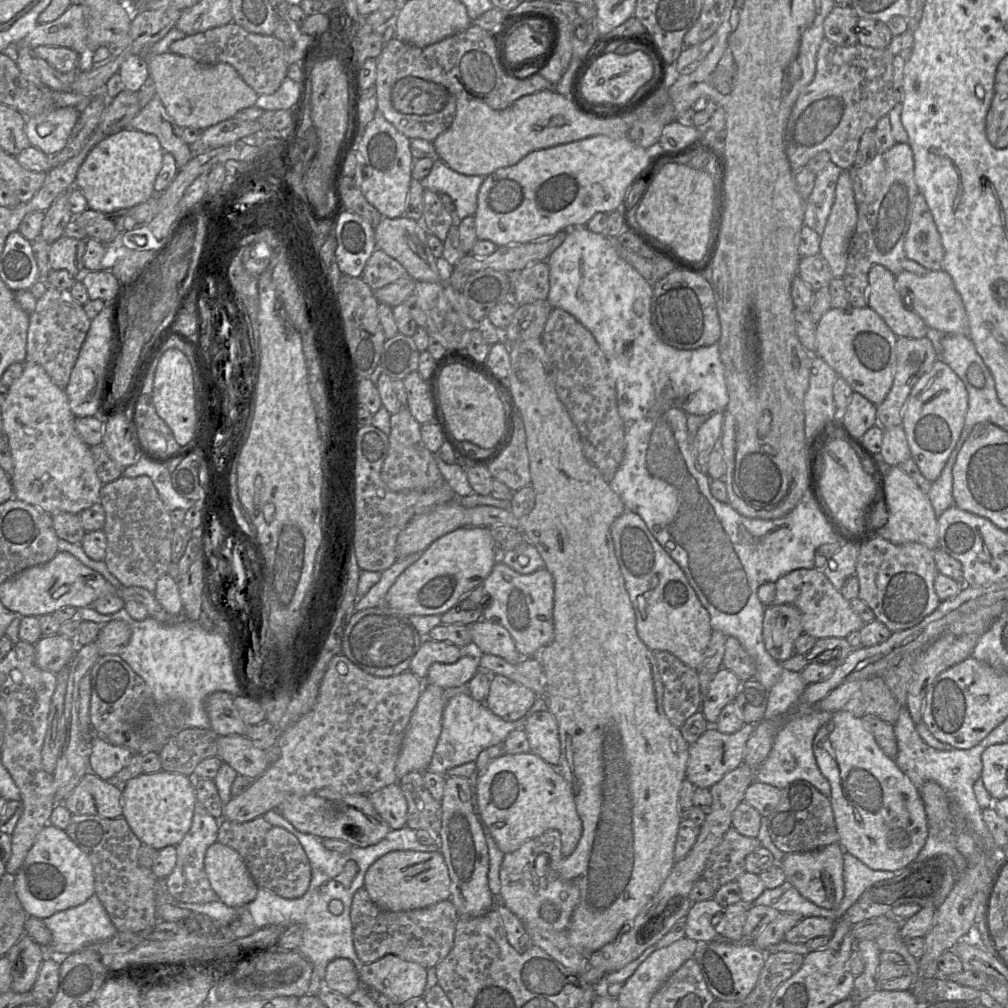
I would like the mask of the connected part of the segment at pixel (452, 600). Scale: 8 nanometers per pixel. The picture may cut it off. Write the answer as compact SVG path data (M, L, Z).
M462 527L435 540L388 590L384 605L398 614L442 615L490 574L499 559L488 527Z

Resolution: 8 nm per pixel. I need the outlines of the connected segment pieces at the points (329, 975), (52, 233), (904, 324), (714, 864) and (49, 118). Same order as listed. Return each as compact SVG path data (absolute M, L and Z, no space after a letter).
M336 958L328 964L324 982L327 989L345 997L349 997L360 986L358 972L346 958Z
M69 191L61 193L45 212L40 237L50 245L63 236L66 225L73 220L68 198Z
M873 265L868 272L867 306L873 309L897 337L923 338L928 327L912 309L907 307L895 289L895 275L882 265Z
M731 826L718 846L712 850L702 878L715 891L725 884L737 880L746 872L745 859L747 855L761 846L757 837L743 836Z
M72 106L56 108L27 118L25 133L32 146L47 155L52 155L66 146L79 116L79 108Z

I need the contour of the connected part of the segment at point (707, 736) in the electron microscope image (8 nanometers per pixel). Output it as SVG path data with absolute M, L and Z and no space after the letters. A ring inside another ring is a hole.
M745 723L735 733L725 734L714 726L709 728L688 747L689 759L686 769L686 779L695 787L711 788L720 781L725 774L736 769L744 759L746 743L755 730L756 724Z

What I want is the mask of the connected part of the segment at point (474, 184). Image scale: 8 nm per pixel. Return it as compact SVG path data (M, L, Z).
M436 159L427 177L421 180L424 190L448 194L456 207L456 216L462 220L474 215L477 196L485 177L465 175L448 167L441 159Z

